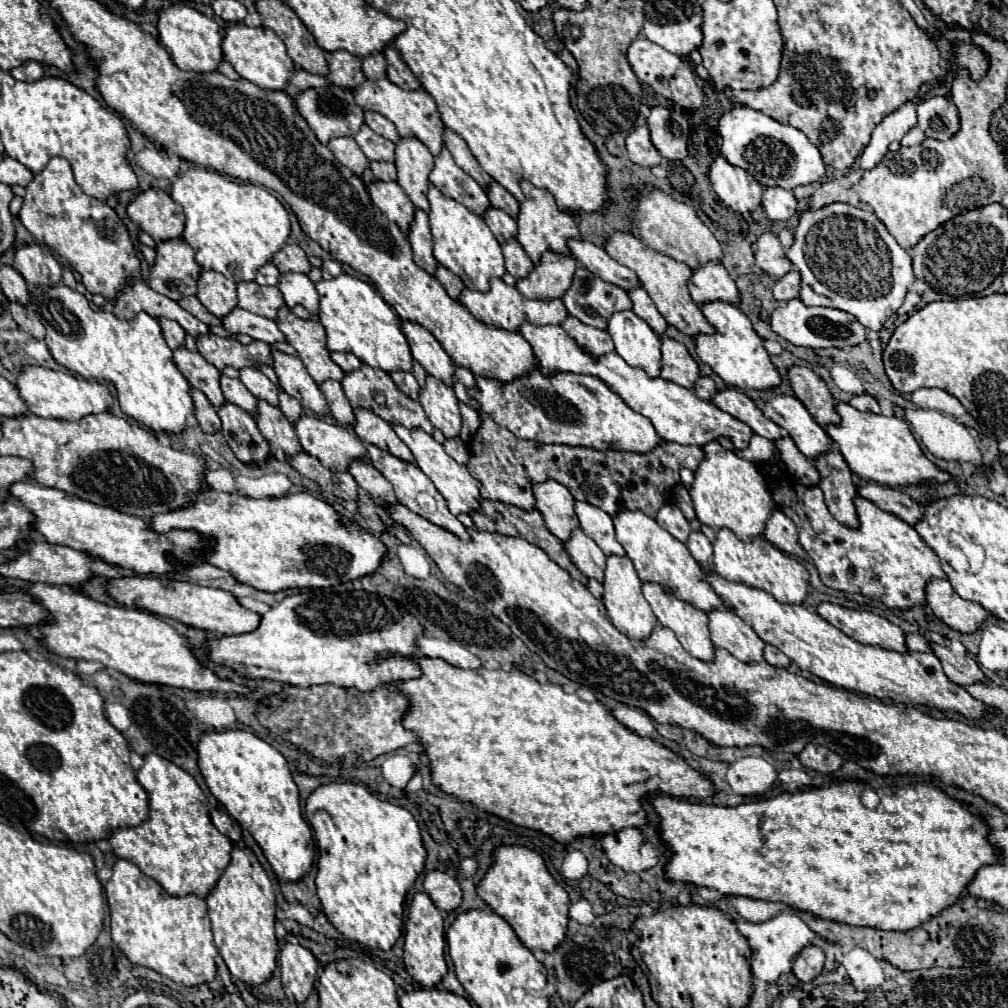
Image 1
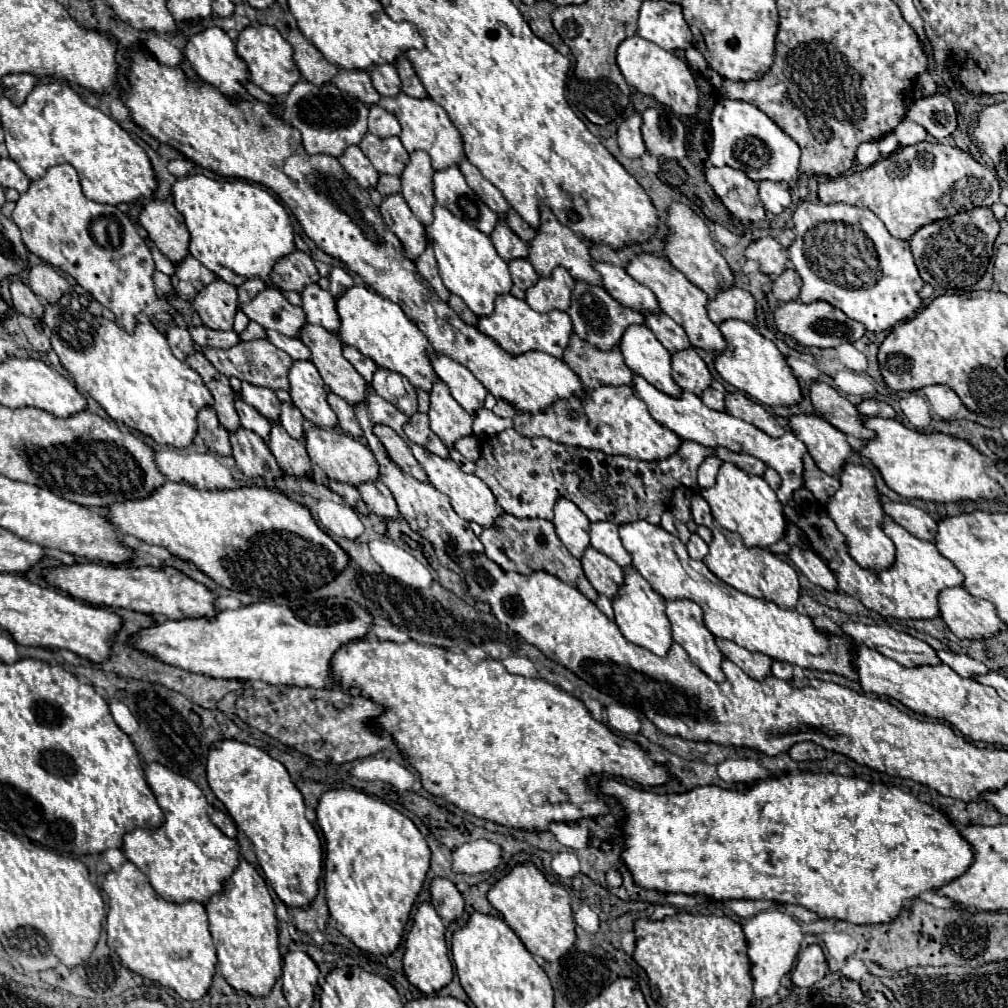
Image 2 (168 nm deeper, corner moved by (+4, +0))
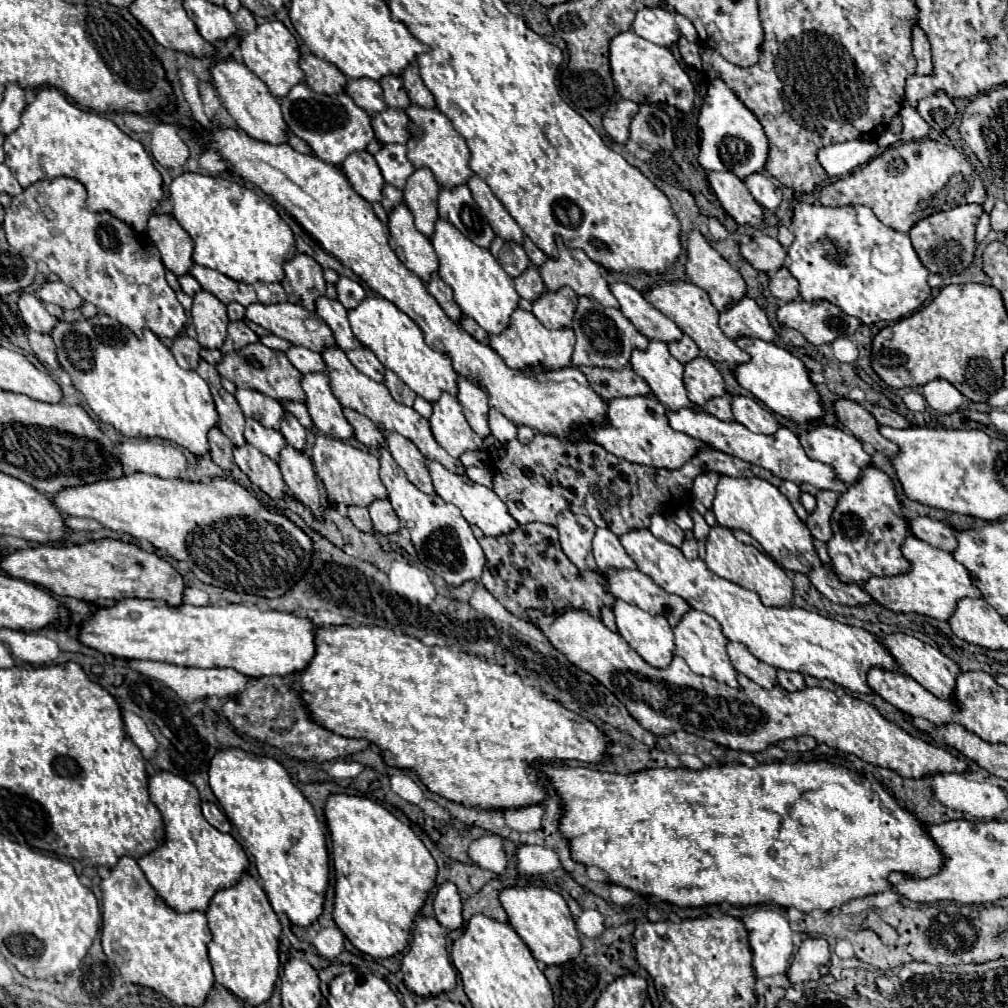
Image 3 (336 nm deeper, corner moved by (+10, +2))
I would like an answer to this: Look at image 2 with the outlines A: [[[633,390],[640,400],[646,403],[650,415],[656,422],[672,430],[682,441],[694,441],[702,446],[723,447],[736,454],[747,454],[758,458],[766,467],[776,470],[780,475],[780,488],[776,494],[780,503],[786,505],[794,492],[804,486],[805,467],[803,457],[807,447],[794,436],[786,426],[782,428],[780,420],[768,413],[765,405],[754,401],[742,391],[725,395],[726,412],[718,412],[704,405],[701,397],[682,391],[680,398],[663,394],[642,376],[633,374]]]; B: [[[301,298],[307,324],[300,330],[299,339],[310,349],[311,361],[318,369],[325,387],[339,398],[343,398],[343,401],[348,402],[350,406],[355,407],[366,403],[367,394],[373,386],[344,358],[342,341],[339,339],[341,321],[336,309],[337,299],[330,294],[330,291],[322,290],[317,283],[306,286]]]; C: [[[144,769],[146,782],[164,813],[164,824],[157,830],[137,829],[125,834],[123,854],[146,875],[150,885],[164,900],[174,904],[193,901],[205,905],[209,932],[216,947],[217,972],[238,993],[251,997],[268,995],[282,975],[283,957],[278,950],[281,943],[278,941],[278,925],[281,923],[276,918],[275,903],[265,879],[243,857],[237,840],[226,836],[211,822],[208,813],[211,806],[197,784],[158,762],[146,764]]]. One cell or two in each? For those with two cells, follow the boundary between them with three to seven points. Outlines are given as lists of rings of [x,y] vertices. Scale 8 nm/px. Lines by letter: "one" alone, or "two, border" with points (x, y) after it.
A: two, border (726, 412), (755, 425), (772, 437), (781, 435), (786, 428)
B: two, border (307, 323), (321, 325), (331, 333), (338, 335)
C: two, border (243, 857), (217, 892), (204, 904)

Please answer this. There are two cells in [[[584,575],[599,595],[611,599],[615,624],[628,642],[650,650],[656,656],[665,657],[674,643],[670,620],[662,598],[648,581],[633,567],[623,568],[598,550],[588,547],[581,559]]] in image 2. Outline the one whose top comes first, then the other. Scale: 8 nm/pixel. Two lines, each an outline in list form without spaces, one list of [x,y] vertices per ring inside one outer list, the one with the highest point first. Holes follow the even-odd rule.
[[[592,547],[585,551],[581,563],[584,575],[599,595],[609,599],[618,597],[625,582],[625,571],[622,566]]]
[[[633,567],[624,568],[624,571],[625,582],[618,597],[611,599],[615,624],[628,642],[646,648],[656,656],[665,657],[674,643],[670,620],[665,612],[665,598]]]

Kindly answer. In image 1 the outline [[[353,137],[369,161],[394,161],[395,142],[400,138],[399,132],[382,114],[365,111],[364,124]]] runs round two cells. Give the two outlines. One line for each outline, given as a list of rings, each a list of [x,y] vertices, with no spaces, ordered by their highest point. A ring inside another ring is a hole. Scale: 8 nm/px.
[[[365,111],[364,123],[366,123],[375,134],[382,136],[392,142],[399,140],[399,132],[390,120],[378,112]]]
[[[366,123],[362,124],[358,134],[353,137],[369,161],[394,161],[395,143],[375,134]]]

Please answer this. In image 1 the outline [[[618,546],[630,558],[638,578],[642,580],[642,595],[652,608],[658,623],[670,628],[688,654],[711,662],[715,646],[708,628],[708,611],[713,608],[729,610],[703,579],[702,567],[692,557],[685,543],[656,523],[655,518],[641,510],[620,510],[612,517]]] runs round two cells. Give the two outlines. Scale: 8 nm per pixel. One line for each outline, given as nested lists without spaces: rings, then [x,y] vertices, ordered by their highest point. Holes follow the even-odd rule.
[[[620,510],[612,517],[615,538],[618,546],[630,558],[638,578],[643,582],[662,583],[677,598],[690,602],[699,610],[707,612],[713,608],[729,610],[722,599],[715,594],[708,582],[703,579],[702,567],[692,557],[685,543],[676,540],[671,532],[656,523],[655,518],[644,514],[641,510]]]
[[[643,582],[641,587],[642,595],[652,608],[652,612],[656,616],[658,623],[666,628],[670,628],[676,635],[676,638],[682,644],[682,647],[688,654],[703,660],[703,662],[711,662],[715,657],[715,646],[711,640],[708,628],[708,613],[699,610],[696,606],[692,606],[690,602],[677,598],[671,591],[664,587],[662,583]]]

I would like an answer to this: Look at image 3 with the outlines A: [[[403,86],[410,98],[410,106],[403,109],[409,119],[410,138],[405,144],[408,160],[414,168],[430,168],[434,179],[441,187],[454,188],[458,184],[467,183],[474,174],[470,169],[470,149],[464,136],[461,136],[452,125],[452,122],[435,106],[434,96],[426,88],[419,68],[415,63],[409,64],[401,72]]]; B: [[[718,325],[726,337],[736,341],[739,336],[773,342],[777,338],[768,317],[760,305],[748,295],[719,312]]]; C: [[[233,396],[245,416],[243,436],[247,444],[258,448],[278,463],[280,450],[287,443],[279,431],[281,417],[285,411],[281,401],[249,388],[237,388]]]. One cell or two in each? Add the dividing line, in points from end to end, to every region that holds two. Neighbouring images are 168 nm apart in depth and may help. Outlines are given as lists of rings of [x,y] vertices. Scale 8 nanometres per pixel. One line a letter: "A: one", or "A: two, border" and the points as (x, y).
A: two, border (410, 103), (413, 102), (429, 108), (435, 107)
B: one
C: two, border (245, 417), (257, 419), (266, 427), (273, 427), (278, 430)

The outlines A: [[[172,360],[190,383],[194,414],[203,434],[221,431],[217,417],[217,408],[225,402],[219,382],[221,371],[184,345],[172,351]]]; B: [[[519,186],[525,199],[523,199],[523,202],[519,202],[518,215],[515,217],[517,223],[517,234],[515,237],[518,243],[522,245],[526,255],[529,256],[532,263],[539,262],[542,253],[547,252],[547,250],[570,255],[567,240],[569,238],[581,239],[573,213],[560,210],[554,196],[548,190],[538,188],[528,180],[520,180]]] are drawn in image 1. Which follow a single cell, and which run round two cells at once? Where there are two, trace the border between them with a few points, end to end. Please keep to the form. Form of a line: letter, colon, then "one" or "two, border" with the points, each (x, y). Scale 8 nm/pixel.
A: two, border (191, 387), (197, 387), (216, 409)
B: one

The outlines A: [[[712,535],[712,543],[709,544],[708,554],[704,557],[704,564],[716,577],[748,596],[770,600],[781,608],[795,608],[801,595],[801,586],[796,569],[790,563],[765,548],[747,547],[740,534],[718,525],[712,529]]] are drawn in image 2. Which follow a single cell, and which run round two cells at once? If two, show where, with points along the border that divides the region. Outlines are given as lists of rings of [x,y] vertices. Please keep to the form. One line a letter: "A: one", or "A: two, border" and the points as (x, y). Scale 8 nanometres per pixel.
A: one

